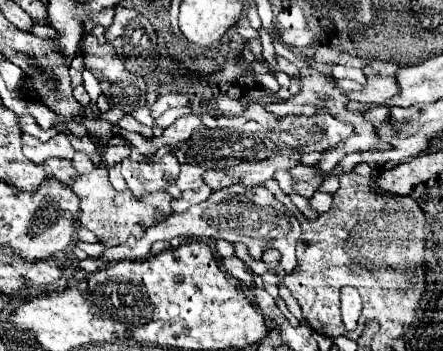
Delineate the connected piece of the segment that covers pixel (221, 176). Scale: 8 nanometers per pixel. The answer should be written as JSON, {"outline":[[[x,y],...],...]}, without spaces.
{"outline":[[[207,170],[203,174],[203,180],[211,188],[211,192],[215,192],[219,188],[227,188],[233,184],[233,178],[225,178],[225,170]]]}

